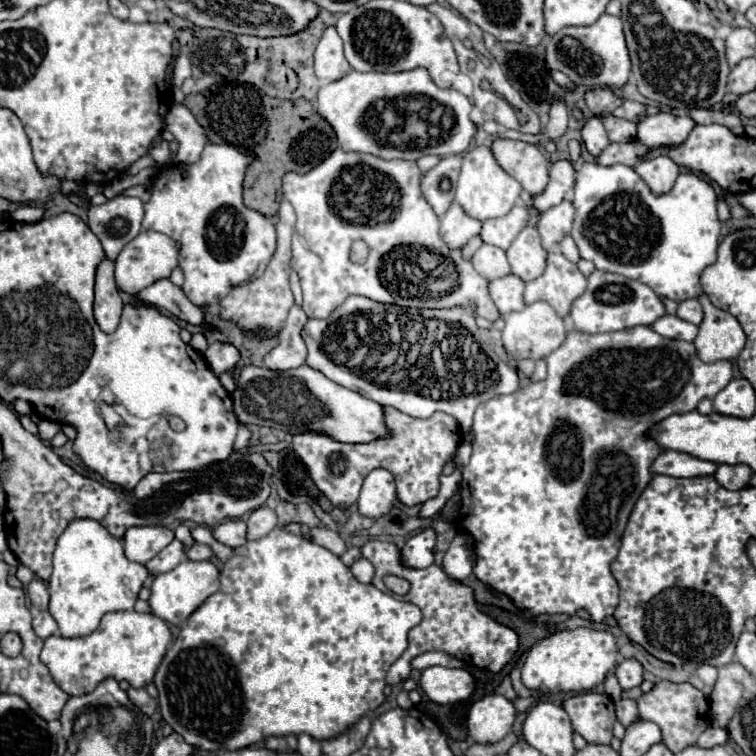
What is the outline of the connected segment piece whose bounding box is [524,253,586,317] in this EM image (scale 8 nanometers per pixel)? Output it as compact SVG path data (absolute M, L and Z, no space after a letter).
M548 253L546 271L526 283L524 303L546 301L560 317L568 317L570 305L586 291L586 277L578 271L576 263L568 261L562 253Z

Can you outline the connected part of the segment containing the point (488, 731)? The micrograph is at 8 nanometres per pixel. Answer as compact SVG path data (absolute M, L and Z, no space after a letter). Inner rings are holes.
M484 695L474 701L468 713L468 735L476 743L496 743L504 739L514 725L516 709L504 695Z

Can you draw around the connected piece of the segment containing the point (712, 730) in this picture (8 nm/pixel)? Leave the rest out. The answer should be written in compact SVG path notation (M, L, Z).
M706 727L706 731L698 737L700 747L714 747L714 745L726 745L728 743L728 731L720 727Z

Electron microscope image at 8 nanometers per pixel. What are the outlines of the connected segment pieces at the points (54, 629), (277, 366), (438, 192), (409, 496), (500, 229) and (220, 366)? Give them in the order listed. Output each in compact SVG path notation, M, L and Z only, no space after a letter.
M38 611L38 613L34 615L32 627L34 627L36 635L42 637L42 639L46 639L46 637L58 633L58 623L56 623L54 617L50 615L50 611Z
M294 305L288 313L286 323L284 323L280 345L264 357L264 363L268 369L288 371L288 369L296 369L296 367L304 365L306 347L304 347L304 341L300 337L300 329L306 321L308 321L306 313L298 305Z
M456 155L442 157L440 163L422 177L422 195L438 217L442 217L454 201L460 163L462 159Z
M390 407L384 409L384 413L392 435L388 439L378 439L376 443L344 445L328 439L326 435L296 435L292 441L294 453L308 467L314 485L330 499L334 507L342 511L356 503L364 477L378 467L384 467L394 475L398 499L404 505L414 507L436 497L442 467L448 459L452 459L452 451L456 451L456 443L462 439L458 423L446 413L436 413L428 419L414 419Z
M516 205L508 215L498 219L488 219L482 223L482 241L500 249L506 249L512 239L526 227L528 211L524 205Z
M214 343L214 345L210 345L206 349L204 359L206 359L208 367L216 375L220 375L220 373L224 373L224 371L228 371L228 369L232 369L236 365L238 351L232 345L228 345L228 343Z

